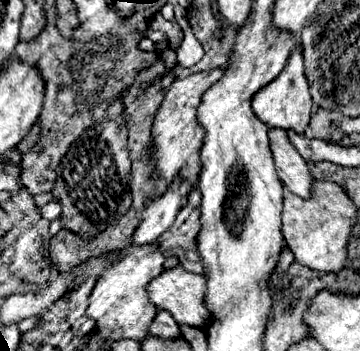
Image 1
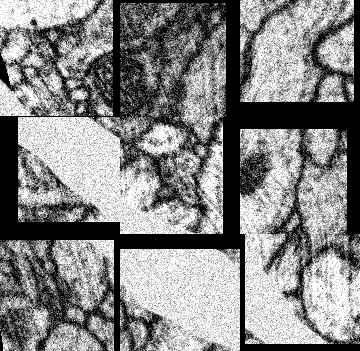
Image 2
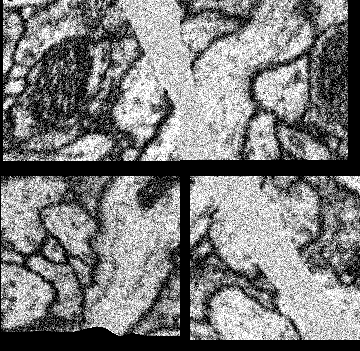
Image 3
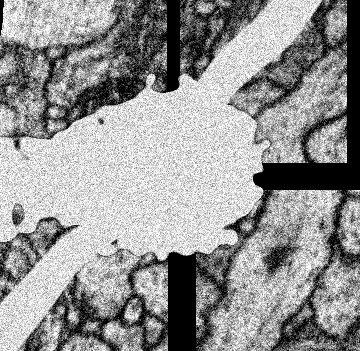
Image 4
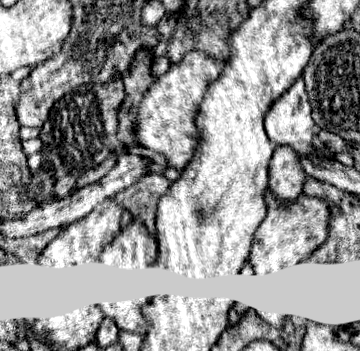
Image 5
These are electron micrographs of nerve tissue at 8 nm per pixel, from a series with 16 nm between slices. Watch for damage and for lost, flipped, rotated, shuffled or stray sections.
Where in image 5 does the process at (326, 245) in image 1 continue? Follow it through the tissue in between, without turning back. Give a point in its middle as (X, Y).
(286, 238)

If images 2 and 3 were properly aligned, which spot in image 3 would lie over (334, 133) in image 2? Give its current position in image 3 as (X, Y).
(276, 151)

